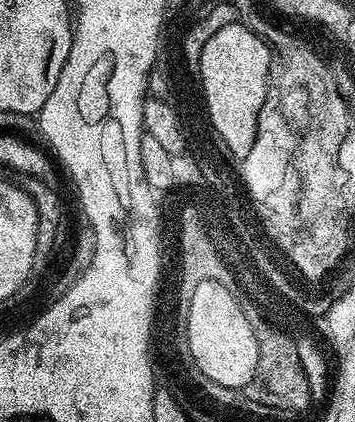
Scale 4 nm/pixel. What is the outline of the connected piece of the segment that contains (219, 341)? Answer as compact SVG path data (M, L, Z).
M201 282L190 300L188 343L194 364L214 384L229 392L243 391L258 368L258 340L250 328L250 320L242 312L240 302L222 284Z

